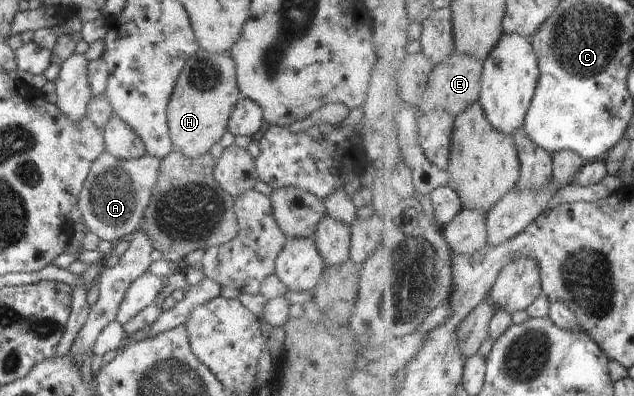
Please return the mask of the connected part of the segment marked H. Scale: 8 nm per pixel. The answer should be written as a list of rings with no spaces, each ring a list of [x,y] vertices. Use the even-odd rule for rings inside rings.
[[[199,49],[196,55],[188,57],[186,65],[180,71],[167,109],[169,135],[174,147],[180,149],[186,157],[196,158],[208,153],[210,147],[214,147],[227,132],[230,113],[241,96],[235,74],[235,63],[230,53],[206,53],[204,49]]]

